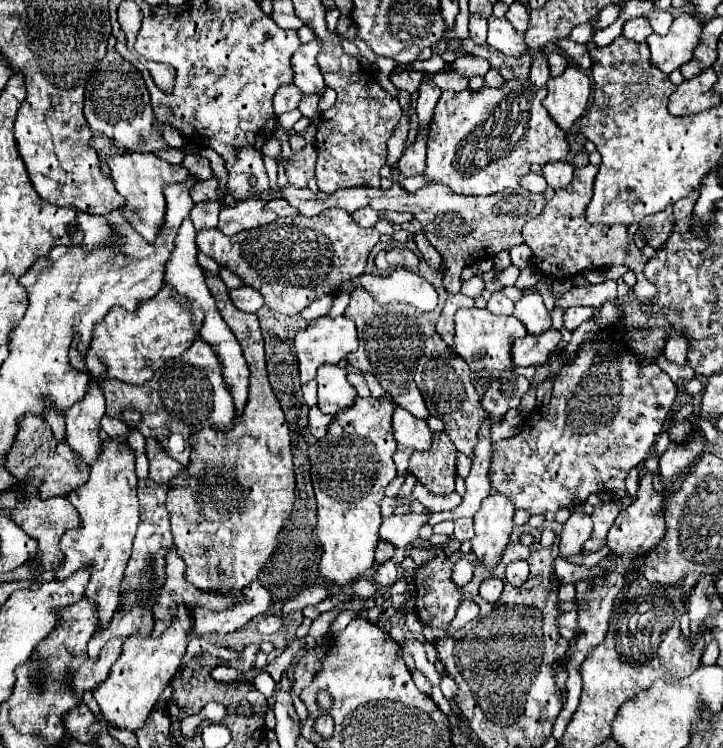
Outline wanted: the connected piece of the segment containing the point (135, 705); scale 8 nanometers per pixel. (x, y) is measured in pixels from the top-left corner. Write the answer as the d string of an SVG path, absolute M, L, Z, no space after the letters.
M179 609L175 615L175 621L165 629L163 637L159 639L141 639L141 637L129 637L123 643L121 657L115 661L113 669L109 671L107 681L103 681L95 691L93 697L101 707L103 723L107 727L117 729L129 729L139 731L145 727L149 713L153 711L157 699L161 697L167 683L173 679L187 647L187 635L189 635L191 623L189 623L189 611Z

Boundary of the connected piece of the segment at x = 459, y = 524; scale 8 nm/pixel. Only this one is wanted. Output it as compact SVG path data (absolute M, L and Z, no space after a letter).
M465 517L457 519L457 521L455 521L455 533L453 533L453 537L455 537L457 541L471 539L471 537L473 537L473 519L465 519Z

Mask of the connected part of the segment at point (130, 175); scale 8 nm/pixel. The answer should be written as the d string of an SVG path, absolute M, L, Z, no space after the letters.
M153 153L115 155L115 157L107 159L107 165L111 167L111 179L115 183L117 193L125 197L125 205L119 207L123 217L127 217L127 221L135 227L135 231L139 231L149 243L153 243L165 223L167 203L165 203L163 187L171 185L171 183L185 183L189 179L187 169L183 169L179 165L171 165L171 163L155 157Z

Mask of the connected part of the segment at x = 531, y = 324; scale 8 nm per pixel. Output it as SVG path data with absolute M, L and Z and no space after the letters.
M525 295L515 305L513 317L517 317L529 331L529 335L539 337L551 327L551 315L541 299L541 295Z

